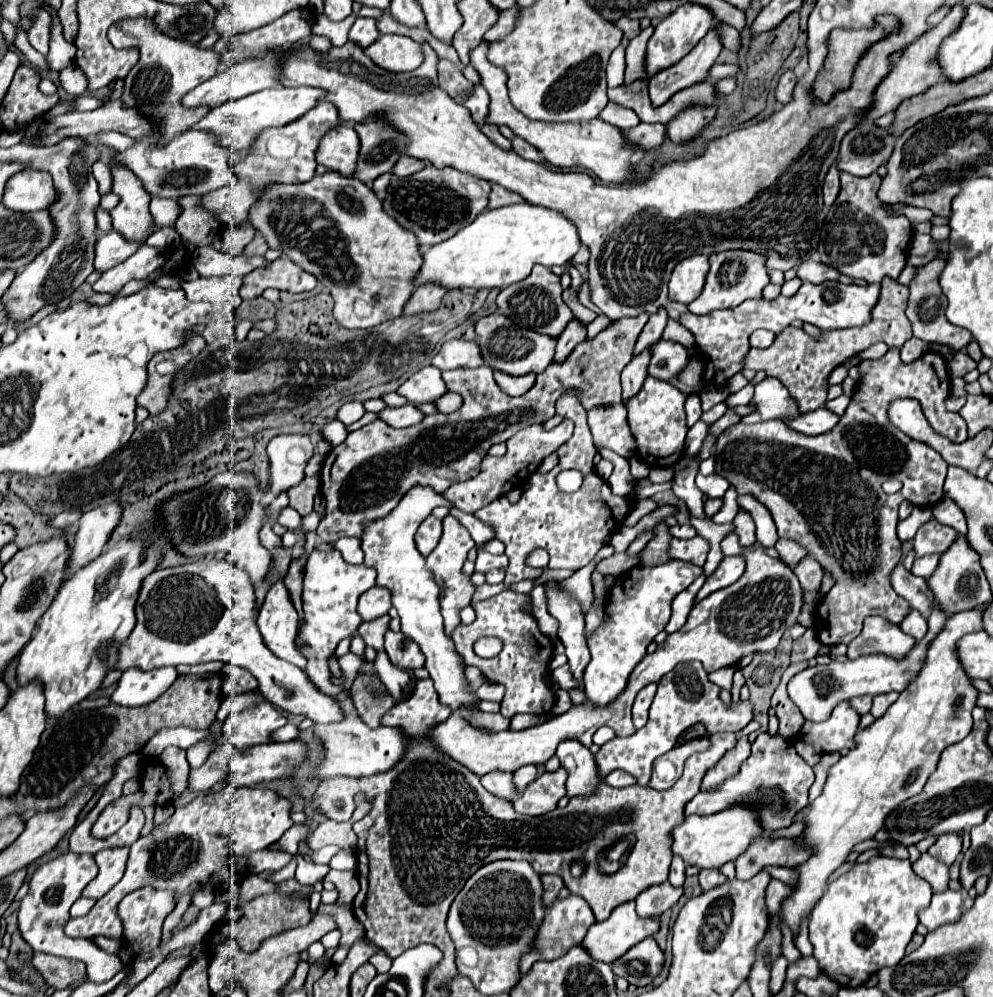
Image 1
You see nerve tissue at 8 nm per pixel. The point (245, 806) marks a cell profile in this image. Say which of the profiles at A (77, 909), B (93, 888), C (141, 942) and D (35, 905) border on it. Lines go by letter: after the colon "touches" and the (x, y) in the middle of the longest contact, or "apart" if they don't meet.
A: touches (87, 913)
B: touches (120, 878)
C: touches (135, 891)
D: touches (72, 937)

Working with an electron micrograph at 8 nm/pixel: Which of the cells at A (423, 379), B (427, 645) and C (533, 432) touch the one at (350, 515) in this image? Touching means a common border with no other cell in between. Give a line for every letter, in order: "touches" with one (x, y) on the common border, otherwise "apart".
A: touches (444, 381)
B: touches (400, 500)
C: touches (467, 479)

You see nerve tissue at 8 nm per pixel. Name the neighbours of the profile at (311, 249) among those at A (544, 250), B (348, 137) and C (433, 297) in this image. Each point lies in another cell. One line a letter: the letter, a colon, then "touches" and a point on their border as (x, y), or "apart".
A: touches (418, 270)
B: touches (340, 173)
C: touches (407, 301)

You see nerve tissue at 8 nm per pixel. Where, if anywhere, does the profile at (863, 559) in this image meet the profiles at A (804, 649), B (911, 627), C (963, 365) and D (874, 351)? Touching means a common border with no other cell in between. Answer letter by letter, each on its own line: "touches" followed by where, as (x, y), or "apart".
A: touches (817, 635)
B: touches (904, 616)
C: touches (948, 369)
D: touches (875, 359)

